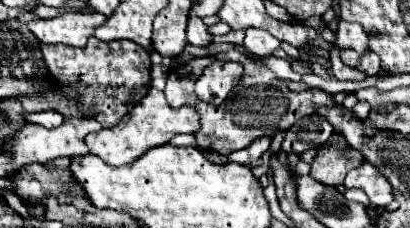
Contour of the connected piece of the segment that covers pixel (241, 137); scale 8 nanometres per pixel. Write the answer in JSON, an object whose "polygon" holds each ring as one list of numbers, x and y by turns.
{"polygon":[[291,84,291,88,275,88,273,86,265,86,265,88,251,88,251,100,245,100,245,108,235,108,233,104,233,112,225,110,223,106,211,106,205,102,195,102,195,110,201,116,201,128,193,134,199,150,203,152,219,152,223,156,231,154,233,150,241,150,247,148,255,138,259,136,273,136,277,130,287,130,293,124,297,124,303,116,311,116,311,114,319,114,325,120,329,120,329,124,339,130,349,146,353,146,357,152,363,154,363,148,367,148,367,144,371,144,371,140,367,140,367,136,363,136,363,120,357,118,351,110,337,106,335,98,319,88,309,88,305,84]]}

